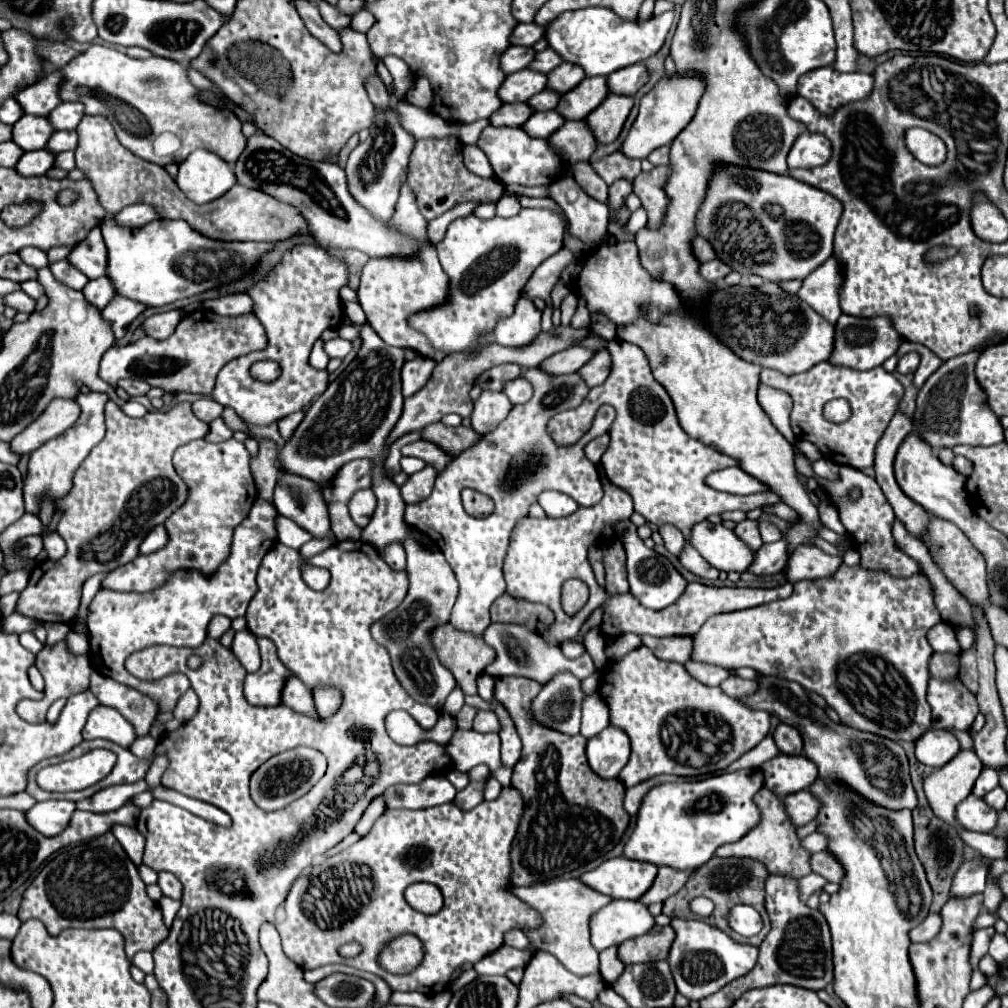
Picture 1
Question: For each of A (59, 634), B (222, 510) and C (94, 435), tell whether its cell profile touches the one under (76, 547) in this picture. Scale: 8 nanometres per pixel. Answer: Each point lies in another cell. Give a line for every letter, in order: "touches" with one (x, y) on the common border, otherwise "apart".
A: touches (60, 623)
B: touches (179, 476)
C: touches (89, 453)

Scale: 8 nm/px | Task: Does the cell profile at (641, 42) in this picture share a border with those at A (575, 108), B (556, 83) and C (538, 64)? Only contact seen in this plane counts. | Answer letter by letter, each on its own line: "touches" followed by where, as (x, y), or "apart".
A: touches (596, 75)
B: touches (577, 65)
C: touches (556, 54)

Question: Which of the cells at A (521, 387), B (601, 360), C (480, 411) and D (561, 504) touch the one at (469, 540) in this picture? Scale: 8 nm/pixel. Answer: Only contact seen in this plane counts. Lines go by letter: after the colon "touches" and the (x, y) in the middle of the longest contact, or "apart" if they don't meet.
A: touches (532, 389)
B: touches (582, 380)
C: touches (498, 424)
D: touches (562, 493)

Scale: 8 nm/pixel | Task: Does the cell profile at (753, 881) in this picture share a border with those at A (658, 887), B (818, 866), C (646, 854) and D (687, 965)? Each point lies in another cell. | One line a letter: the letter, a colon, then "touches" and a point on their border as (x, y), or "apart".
A: touches (679, 889)
B: apart
C: touches (703, 863)
D: touches (716, 927)

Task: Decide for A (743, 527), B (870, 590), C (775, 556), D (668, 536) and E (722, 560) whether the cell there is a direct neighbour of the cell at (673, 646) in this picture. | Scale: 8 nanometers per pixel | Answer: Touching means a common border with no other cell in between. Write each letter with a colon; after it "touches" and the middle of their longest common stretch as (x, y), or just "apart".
A: apart
B: touches (691, 649)
C: apart
D: apart
E: apart

